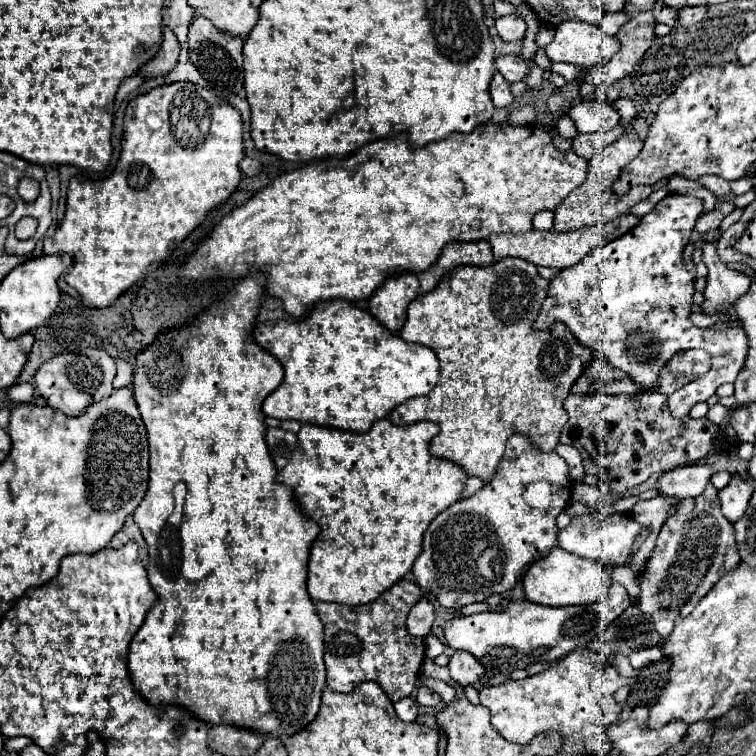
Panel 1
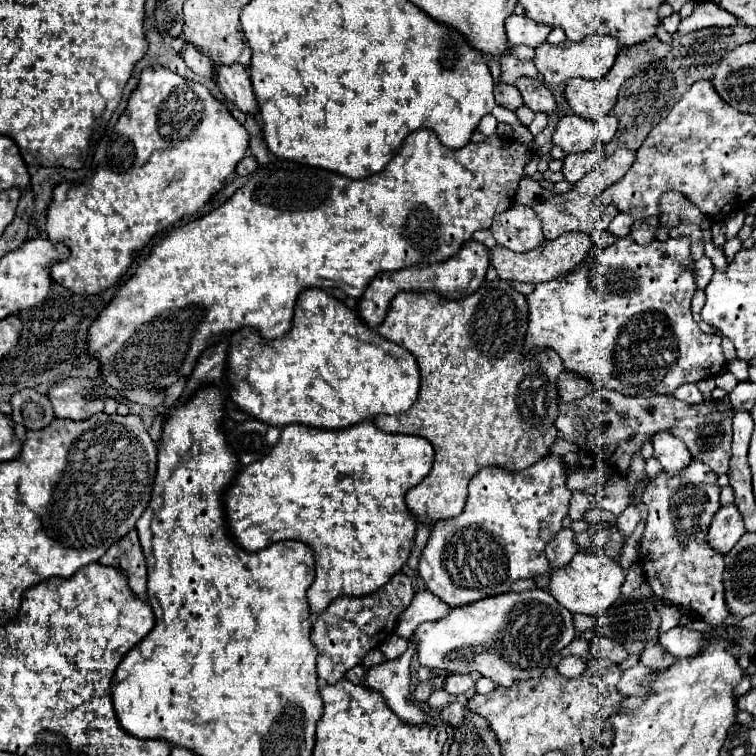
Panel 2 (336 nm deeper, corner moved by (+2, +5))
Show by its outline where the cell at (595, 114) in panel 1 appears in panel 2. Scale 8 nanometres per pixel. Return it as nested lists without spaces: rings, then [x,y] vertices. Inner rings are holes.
[[[568,114],[558,122],[552,142],[560,146],[566,154],[584,152],[592,148],[596,142],[610,142],[616,130],[618,130],[618,118],[612,114],[598,118],[598,122],[590,122],[588,118]]]

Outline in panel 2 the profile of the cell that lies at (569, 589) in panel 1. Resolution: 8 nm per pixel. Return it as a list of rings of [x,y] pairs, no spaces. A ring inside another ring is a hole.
[[[578,552],[570,564],[554,568],[550,572],[550,584],[548,590],[550,594],[572,614],[604,614],[608,606],[620,596],[620,586],[624,584],[624,574],[622,568],[616,560],[606,558],[604,554],[598,552]]]

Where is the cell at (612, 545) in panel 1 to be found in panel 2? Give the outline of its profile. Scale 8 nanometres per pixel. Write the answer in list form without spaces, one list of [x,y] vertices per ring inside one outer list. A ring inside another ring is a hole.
[[[562,528],[546,546],[546,556],[552,568],[566,566],[576,552],[578,546],[574,546],[574,532],[570,528]]]

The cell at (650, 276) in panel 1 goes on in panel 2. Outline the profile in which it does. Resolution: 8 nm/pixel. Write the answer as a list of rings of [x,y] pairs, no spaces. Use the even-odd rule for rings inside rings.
[[[630,236],[620,238],[616,244],[600,250],[600,254],[596,258],[586,260],[584,264],[576,266],[574,270],[550,280],[550,282],[542,282],[536,284],[534,292],[528,294],[528,306],[530,306],[530,316],[528,316],[528,330],[526,330],[526,350],[530,350],[532,346],[550,346],[554,348],[560,358],[564,360],[566,370],[572,370],[584,378],[590,378],[596,386],[602,388],[612,388],[616,392],[622,392],[626,396],[654,396],[654,394],[674,394],[674,390],[682,384],[696,384],[698,380],[710,378],[710,376],[718,376],[724,372],[726,368],[726,358],[724,358],[724,350],[722,350],[722,338],[718,334],[706,334],[698,328],[698,324],[692,320],[692,312],[690,312],[690,300],[692,294],[696,292],[696,282],[694,282],[694,260],[690,256],[690,238],[682,236],[682,238],[668,238],[668,240],[652,240],[646,246],[636,244]],[[620,272],[628,274],[628,280],[624,280],[626,284],[632,282],[632,286],[628,288],[620,288],[622,286],[622,278]]]

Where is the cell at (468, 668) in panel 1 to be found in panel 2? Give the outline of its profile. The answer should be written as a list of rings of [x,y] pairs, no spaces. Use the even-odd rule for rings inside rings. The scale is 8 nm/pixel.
[[[470,672],[470,674],[448,674],[446,682],[444,682],[444,690],[448,690],[450,694],[464,694],[468,688],[472,688],[476,684],[480,674]]]

